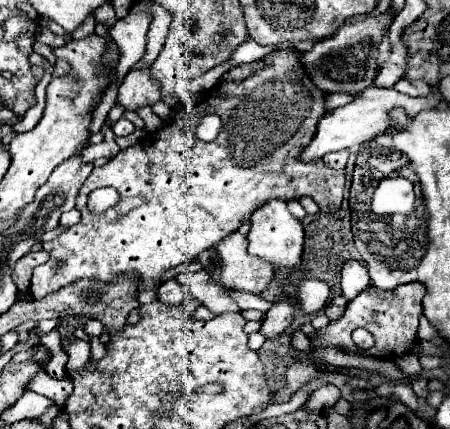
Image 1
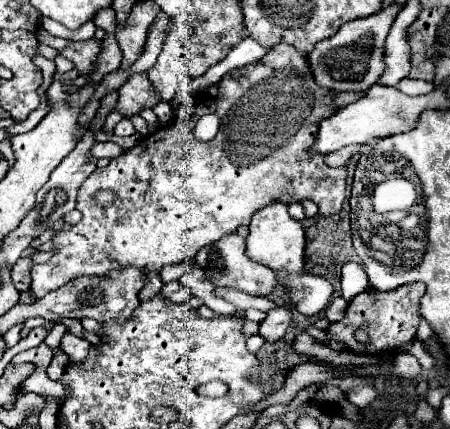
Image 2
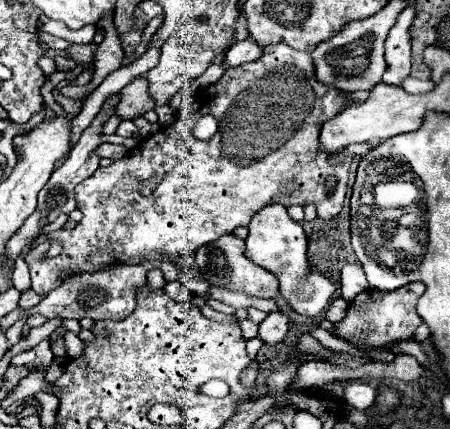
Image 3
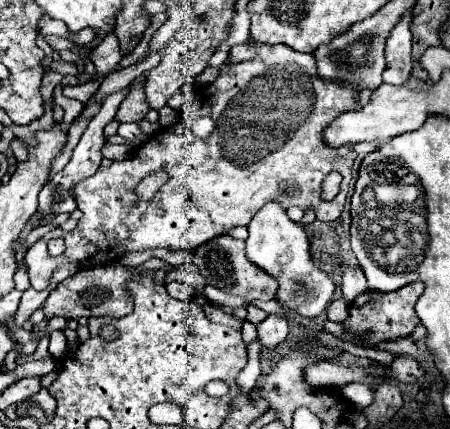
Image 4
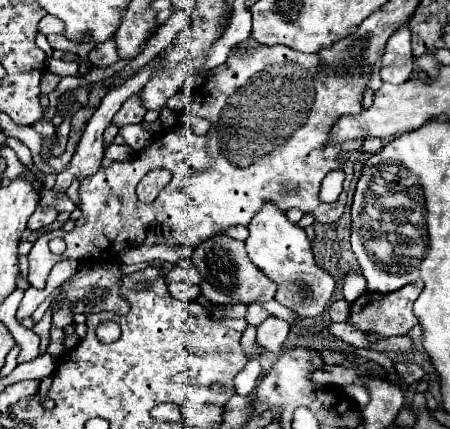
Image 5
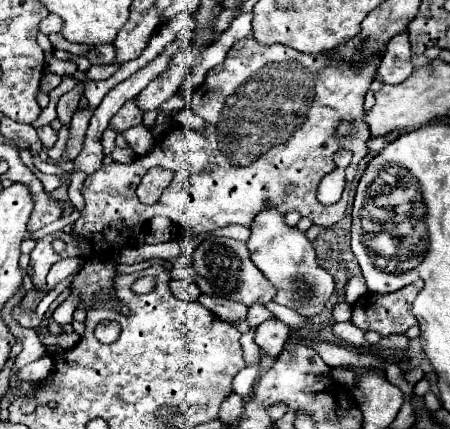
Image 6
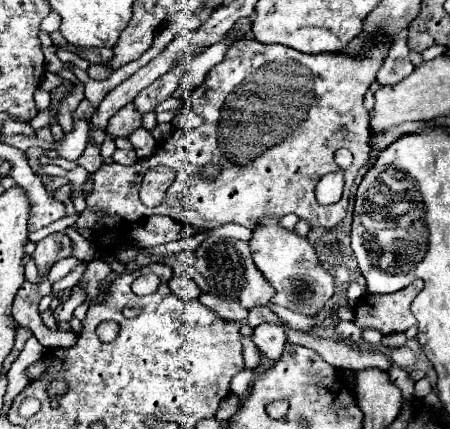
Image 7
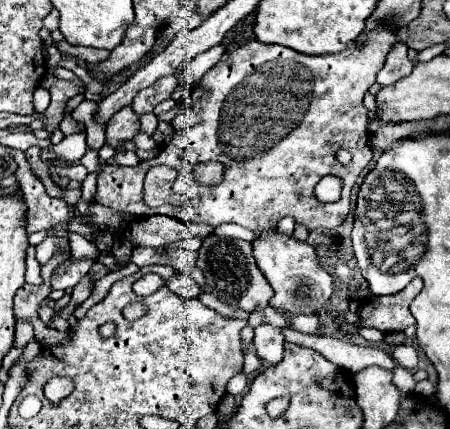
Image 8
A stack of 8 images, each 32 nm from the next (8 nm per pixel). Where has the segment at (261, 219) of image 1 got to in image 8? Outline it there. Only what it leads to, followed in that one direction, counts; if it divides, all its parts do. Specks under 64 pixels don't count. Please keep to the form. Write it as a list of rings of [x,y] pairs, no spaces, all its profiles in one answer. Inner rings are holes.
[[[268,228],[258,232],[256,240],[252,242],[252,252],[258,268],[276,292],[270,306],[284,308],[294,314],[318,314],[330,300],[334,290],[332,276],[320,266],[318,256],[308,242],[296,240],[292,234],[282,234],[278,228]]]

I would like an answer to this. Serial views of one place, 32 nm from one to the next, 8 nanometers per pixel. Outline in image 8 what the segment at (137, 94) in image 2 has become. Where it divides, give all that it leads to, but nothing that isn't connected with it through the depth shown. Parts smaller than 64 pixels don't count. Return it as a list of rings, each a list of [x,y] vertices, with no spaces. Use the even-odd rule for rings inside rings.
[[[124,106],[112,120],[106,124],[106,142],[110,142],[116,150],[120,150],[118,142],[132,140],[134,132],[140,130],[140,116],[132,110],[132,106]]]

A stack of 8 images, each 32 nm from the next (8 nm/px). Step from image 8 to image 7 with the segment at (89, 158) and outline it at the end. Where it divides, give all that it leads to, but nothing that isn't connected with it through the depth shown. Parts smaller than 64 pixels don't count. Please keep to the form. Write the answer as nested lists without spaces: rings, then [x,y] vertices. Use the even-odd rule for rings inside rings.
[[[92,140],[86,142],[86,150],[78,158],[78,166],[86,168],[86,172],[96,172],[102,166],[102,156],[100,156],[100,146],[94,144]]]

